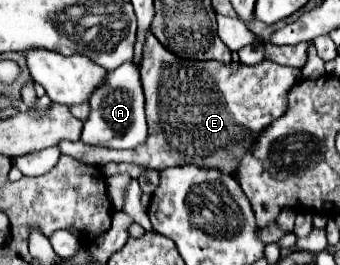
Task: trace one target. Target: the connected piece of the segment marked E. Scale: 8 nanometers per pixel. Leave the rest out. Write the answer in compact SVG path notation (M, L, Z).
M148 33L140 79L148 121L148 137L140 147L130 151L112 151L88 147L80 141L62 141L62 153L88 165L124 161L158 171L174 165L198 165L218 167L220 171L234 175L238 161L254 145L256 135L286 111L286 93L300 79L300 71L276 65L268 59L256 65L244 65L240 61L220 63L180 59Z

